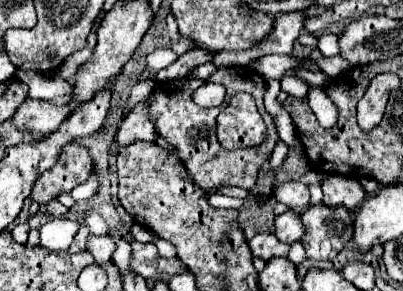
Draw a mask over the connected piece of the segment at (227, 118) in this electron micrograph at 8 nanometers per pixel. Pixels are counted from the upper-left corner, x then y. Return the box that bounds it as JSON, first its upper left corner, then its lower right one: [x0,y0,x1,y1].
[218,94,266,150]

